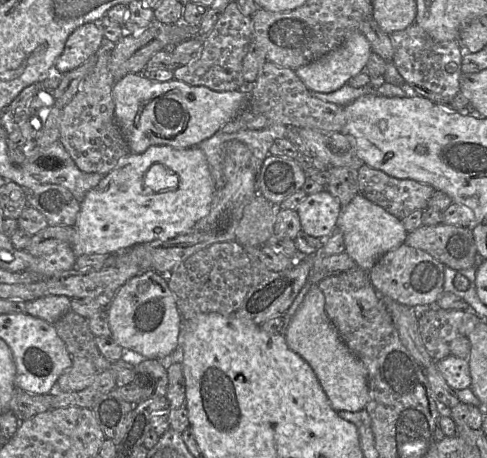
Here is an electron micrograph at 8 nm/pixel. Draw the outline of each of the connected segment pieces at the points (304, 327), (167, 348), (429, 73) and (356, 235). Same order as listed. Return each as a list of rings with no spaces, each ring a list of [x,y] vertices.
[[[312,284],[288,323],[284,336],[288,347],[309,364],[335,411],[365,409],[369,400],[367,370],[348,349],[329,320],[325,297],[317,284]]]
[[[154,270],[136,275],[119,288],[107,308],[113,340],[125,350],[132,350],[146,359],[161,359],[178,346],[182,317],[175,297],[168,287],[168,277]]]
[[[415,22],[390,37],[394,50],[392,62],[417,96],[437,104],[454,98],[460,91],[461,63],[465,53],[459,40],[437,41]]]
[[[359,193],[343,208],[338,229],[344,237],[345,253],[365,271],[370,271],[385,253],[403,244],[408,234],[400,219]]]

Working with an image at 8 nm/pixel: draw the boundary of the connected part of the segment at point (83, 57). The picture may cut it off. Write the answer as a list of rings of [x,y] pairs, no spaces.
[[[90,22],[78,27],[67,39],[64,50],[55,62],[56,69],[68,73],[92,56],[103,45],[103,30],[99,22]]]

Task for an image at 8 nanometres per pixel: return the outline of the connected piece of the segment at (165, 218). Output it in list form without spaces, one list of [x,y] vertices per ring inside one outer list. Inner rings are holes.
[[[153,145],[141,154],[129,153],[103,176],[81,202],[73,226],[72,249],[77,257],[92,253],[114,254],[137,244],[188,233],[209,213],[214,195],[209,165],[199,147],[176,149]],[[154,164],[161,164],[176,175],[176,184],[172,189],[153,192],[144,186],[144,174]]]

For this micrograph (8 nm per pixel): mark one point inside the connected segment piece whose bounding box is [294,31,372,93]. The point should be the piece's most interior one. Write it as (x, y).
(330, 72)

